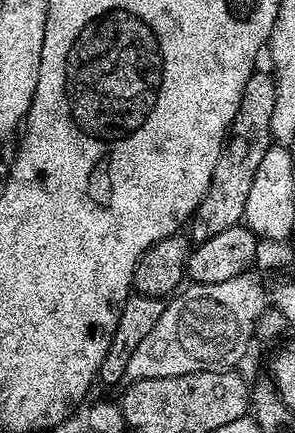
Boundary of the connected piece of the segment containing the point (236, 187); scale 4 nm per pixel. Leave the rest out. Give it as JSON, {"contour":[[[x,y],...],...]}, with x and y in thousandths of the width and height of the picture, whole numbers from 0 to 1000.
{"contour":[[[864,159],[847,173],[841,194],[827,194],[827,222],[780,291],[766,335],[753,339],[746,370],[732,370],[732,388],[719,397],[719,425],[692,462],[671,473],[671,487],[637,515],[641,547],[661,561],[698,559],[746,536],[773,536],[773,527],[810,520],[834,501],[841,441],[854,434],[868,388],[881,388],[895,351],[908,351],[922,335],[915,289],[925,242],[936,240],[936,194],[925,169],[892,162]]]}

